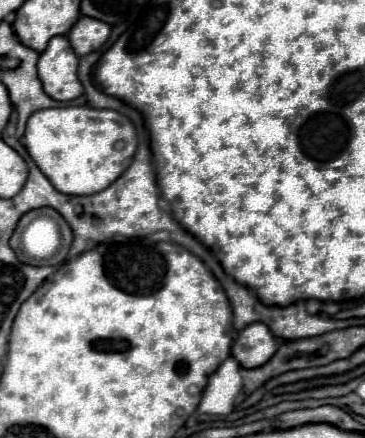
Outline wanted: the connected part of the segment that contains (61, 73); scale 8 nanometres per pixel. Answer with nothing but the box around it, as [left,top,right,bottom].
[37,35,83,101]

